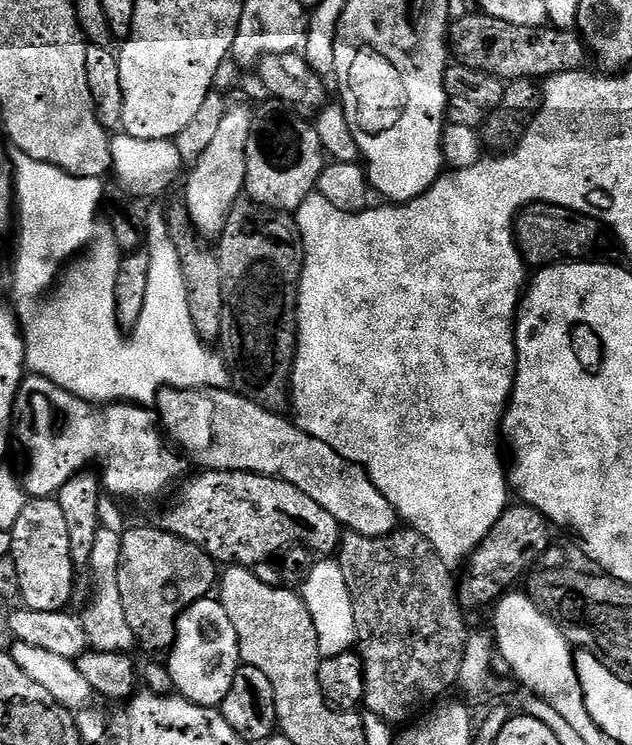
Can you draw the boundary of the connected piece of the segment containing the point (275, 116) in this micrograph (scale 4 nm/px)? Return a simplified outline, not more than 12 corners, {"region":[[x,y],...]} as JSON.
{"region":[[268,112],[246,146],[247,199],[295,213],[326,153],[311,119]]}

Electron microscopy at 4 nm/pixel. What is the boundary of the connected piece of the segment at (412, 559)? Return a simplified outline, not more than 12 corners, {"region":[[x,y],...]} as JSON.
{"region":[[348,532],[363,707],[407,725],[470,627],[425,536]]}

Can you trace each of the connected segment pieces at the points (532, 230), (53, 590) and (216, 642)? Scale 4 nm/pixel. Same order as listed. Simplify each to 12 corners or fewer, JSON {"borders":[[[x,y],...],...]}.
{"borders":[[[529,204],[516,244],[529,269],[588,262],[595,215]],[[56,498],[18,514],[12,557],[30,611],[63,612],[78,570]],[[219,599],[180,615],[173,689],[219,709],[242,663]]]}

